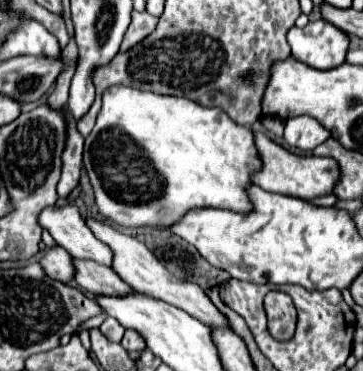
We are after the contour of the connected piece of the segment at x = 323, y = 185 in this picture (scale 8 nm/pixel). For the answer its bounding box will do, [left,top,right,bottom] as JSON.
[251,132,339,200]

